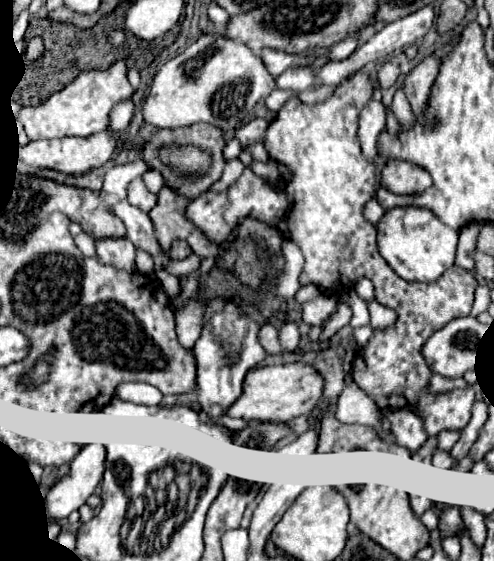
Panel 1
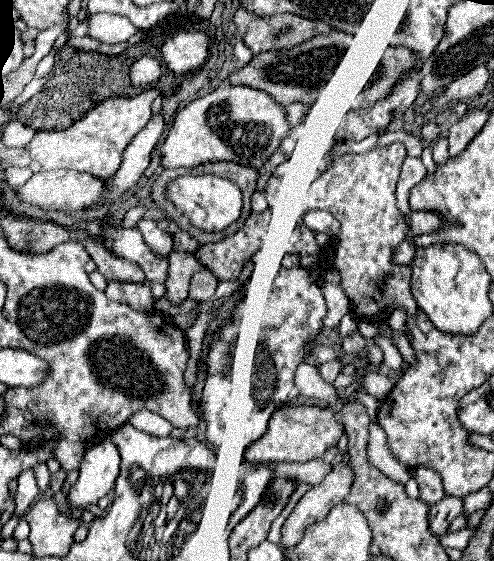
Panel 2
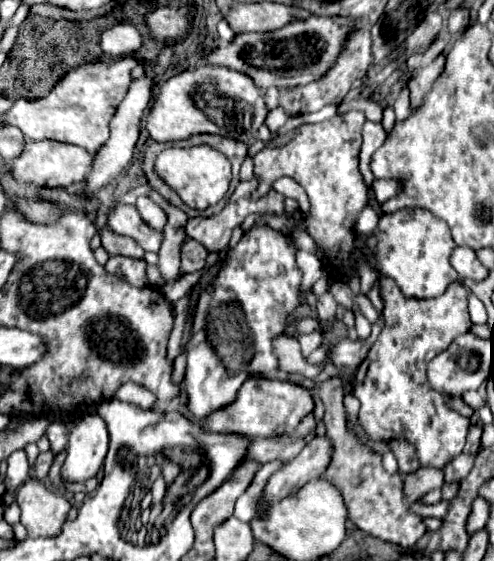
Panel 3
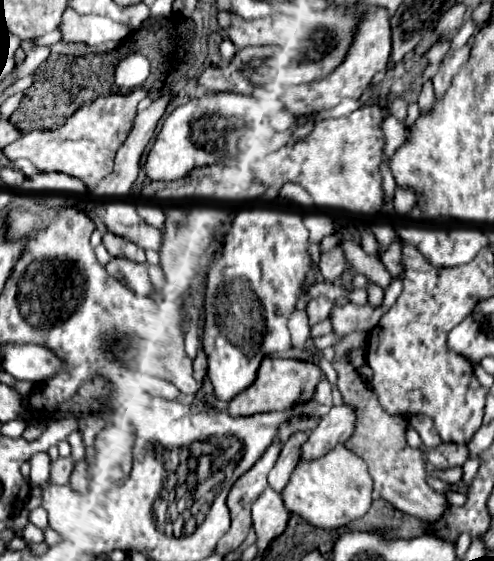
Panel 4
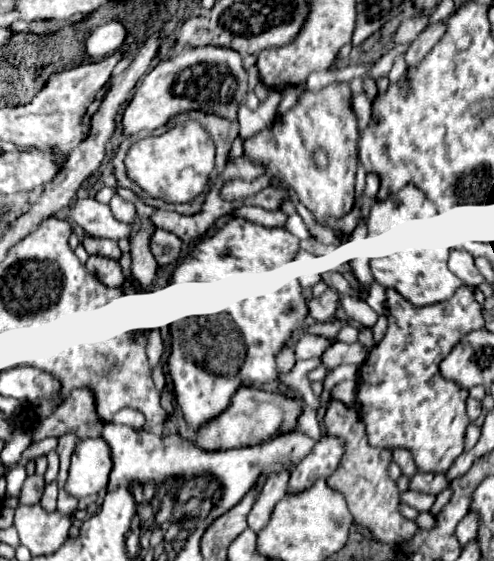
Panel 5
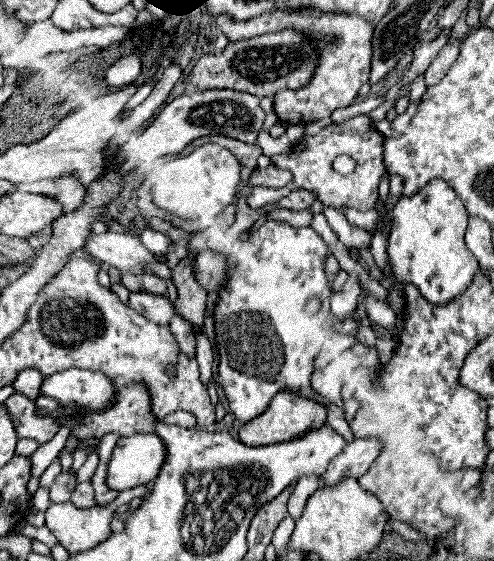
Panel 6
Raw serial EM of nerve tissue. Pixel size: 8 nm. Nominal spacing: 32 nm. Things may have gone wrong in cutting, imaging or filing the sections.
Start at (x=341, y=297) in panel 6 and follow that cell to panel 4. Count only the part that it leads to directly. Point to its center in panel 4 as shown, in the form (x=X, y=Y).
(x=331, y=265)

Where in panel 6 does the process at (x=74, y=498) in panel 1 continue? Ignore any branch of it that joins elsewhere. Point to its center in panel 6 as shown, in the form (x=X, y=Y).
(x=139, y=456)

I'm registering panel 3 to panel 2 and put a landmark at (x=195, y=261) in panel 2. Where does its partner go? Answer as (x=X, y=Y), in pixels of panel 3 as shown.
(x=189, y=233)

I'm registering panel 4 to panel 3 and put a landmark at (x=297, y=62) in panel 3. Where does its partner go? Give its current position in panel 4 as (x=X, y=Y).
(x=312, y=56)

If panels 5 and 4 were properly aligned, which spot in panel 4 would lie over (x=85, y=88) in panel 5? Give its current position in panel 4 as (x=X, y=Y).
(x=111, y=120)

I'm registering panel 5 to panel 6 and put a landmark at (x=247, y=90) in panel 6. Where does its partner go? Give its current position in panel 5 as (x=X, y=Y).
(x=230, y=48)

